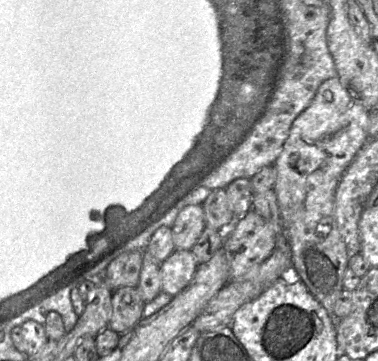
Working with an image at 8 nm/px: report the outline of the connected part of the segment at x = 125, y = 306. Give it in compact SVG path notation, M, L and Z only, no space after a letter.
M137 287L113 291L108 327L120 335L126 333L142 319L145 304Z

